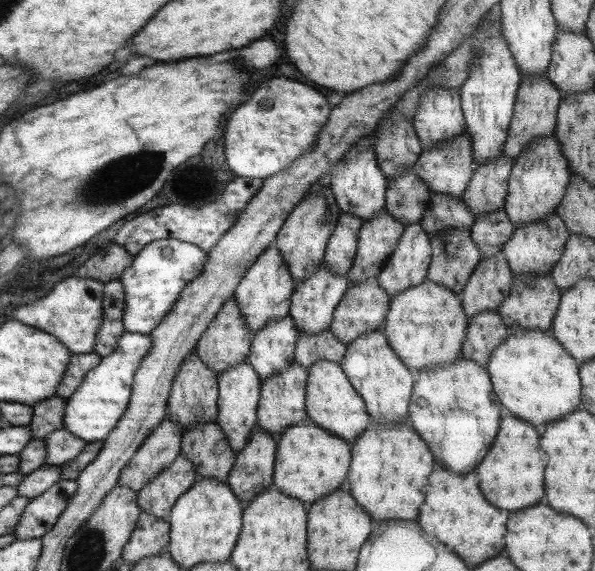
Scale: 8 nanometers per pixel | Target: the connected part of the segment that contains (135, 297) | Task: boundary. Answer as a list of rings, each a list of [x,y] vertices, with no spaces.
[[[160,239],[143,246],[119,278],[124,290],[123,332],[142,335],[150,333],[172,309],[186,283],[202,271],[206,257],[207,252],[198,246],[176,239]]]

